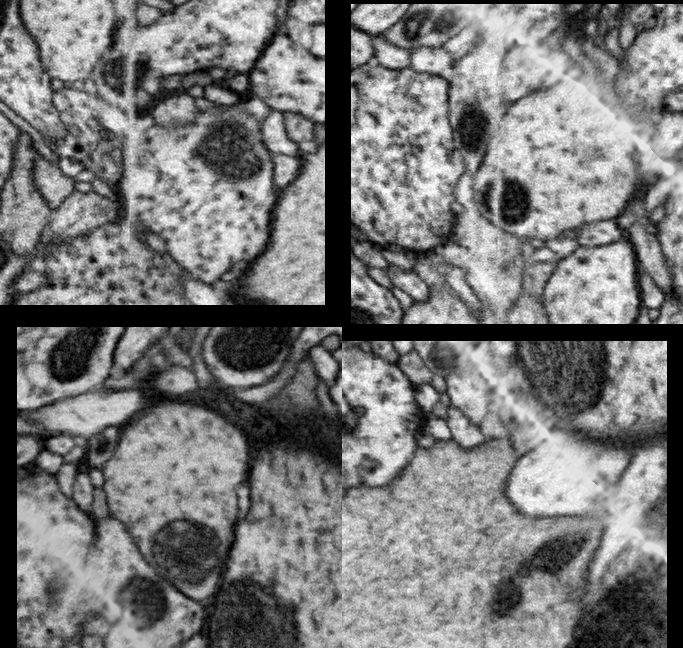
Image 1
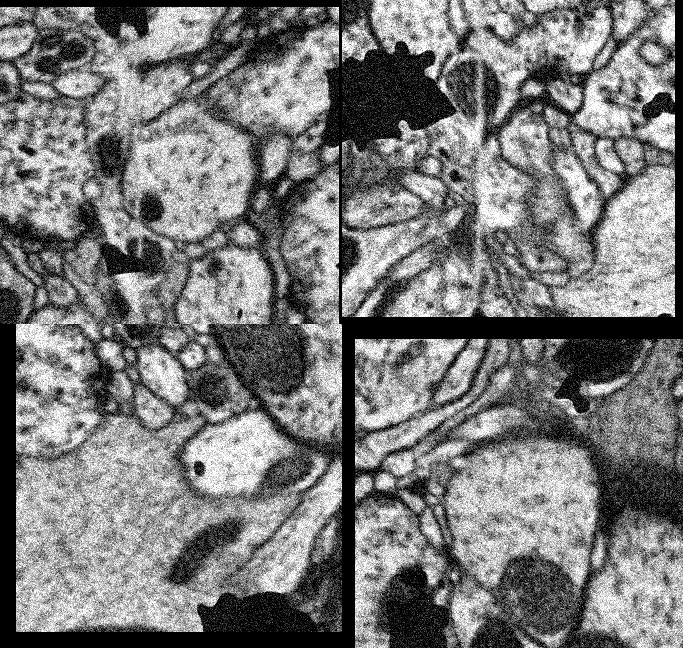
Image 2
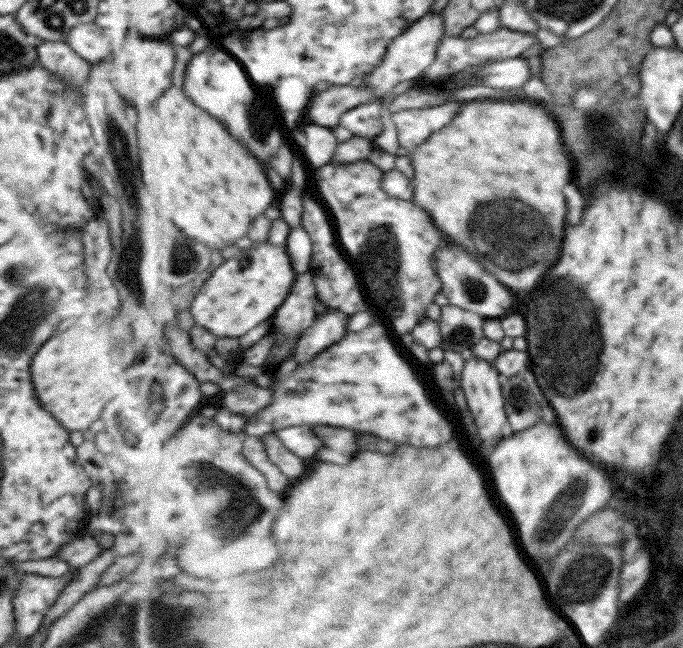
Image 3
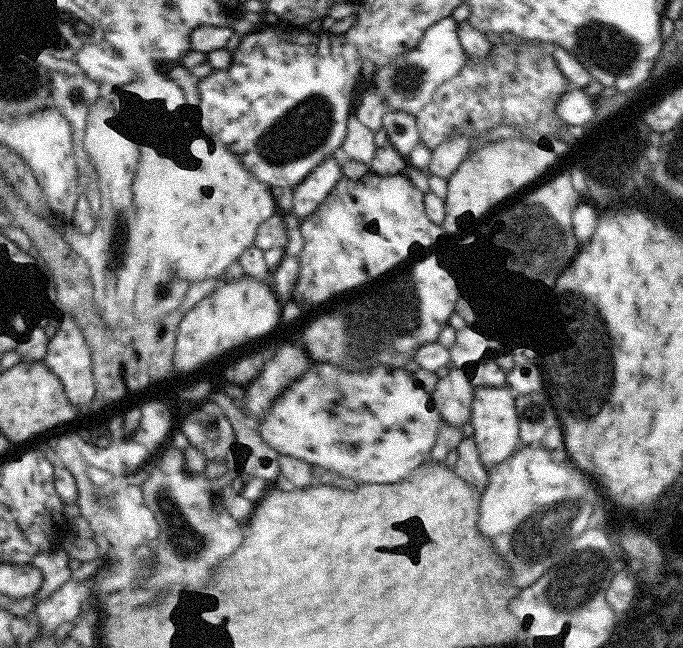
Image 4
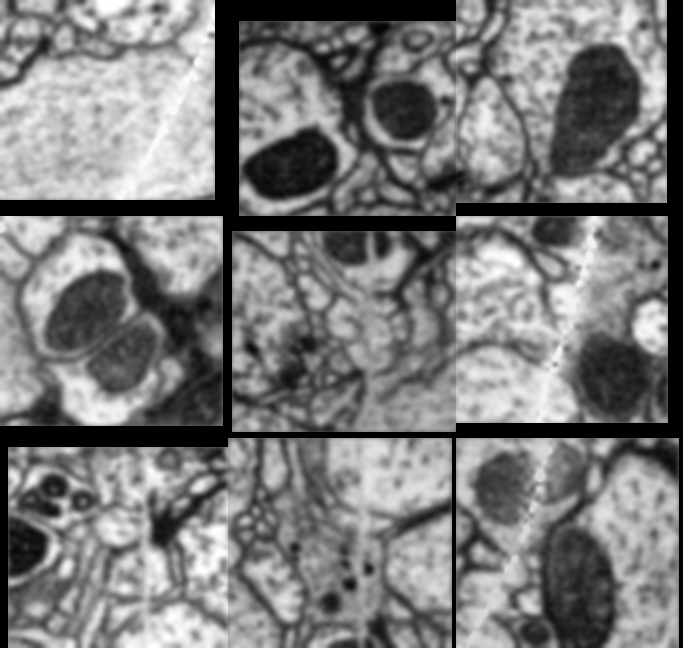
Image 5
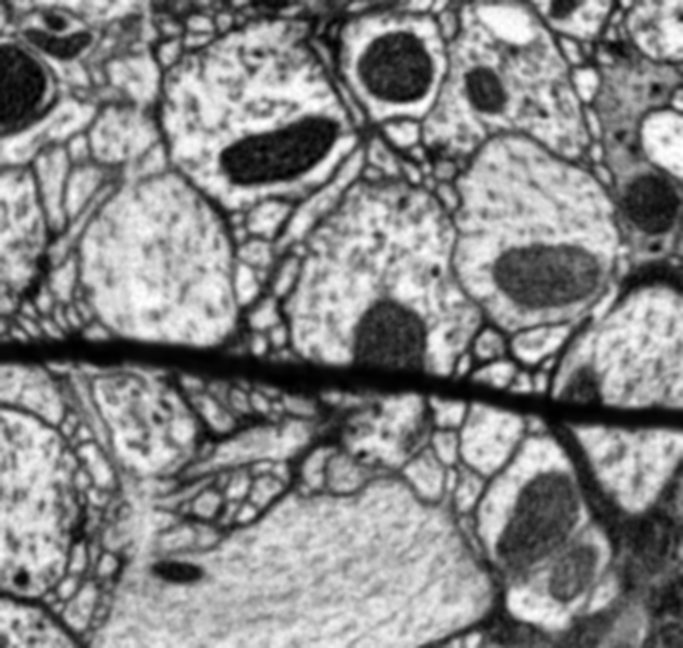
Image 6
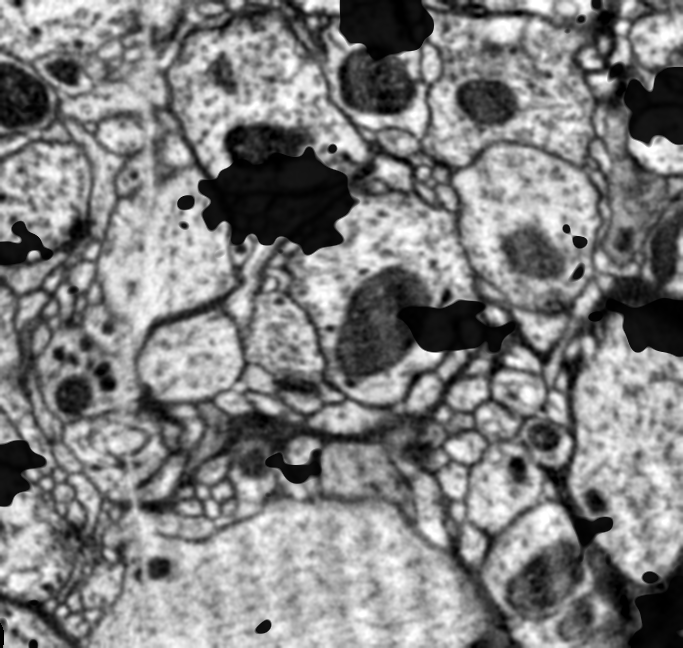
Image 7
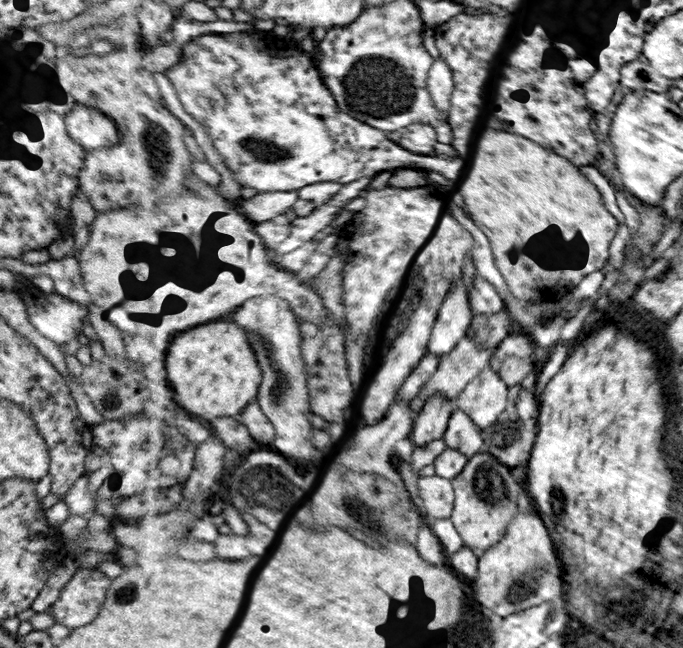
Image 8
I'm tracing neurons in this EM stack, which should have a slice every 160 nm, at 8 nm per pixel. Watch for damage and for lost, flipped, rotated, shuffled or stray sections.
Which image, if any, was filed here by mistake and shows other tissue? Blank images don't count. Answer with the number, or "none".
none

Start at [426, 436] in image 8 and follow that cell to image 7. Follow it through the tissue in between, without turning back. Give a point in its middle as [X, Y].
[463, 395]

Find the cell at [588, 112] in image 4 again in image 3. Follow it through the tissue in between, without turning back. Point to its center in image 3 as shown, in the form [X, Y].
[511, 73]

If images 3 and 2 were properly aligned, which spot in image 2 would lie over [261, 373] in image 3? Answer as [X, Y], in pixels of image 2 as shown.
[577, 76]

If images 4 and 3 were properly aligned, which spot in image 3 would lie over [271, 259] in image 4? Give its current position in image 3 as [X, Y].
[277, 244]

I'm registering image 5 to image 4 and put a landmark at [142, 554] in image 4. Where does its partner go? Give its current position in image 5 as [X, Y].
[386, 366]

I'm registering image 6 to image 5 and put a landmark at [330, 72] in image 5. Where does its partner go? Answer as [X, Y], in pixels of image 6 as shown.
[331, 38]

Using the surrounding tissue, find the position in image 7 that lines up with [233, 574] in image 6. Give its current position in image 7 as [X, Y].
[232, 568]

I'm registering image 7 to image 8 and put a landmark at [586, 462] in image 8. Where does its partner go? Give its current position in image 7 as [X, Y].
[635, 482]

